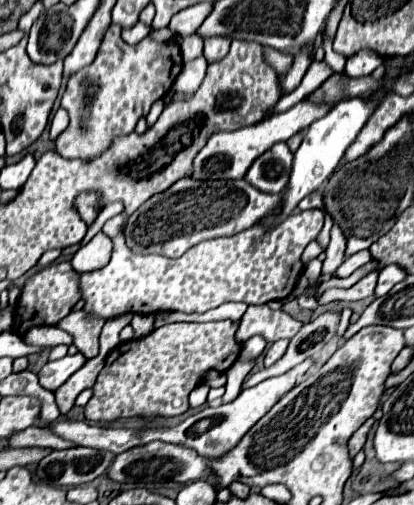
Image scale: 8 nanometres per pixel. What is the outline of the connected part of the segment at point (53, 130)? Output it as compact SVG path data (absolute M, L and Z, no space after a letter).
M58 108L56 110L56 114L54 114L54 118L52 118L52 124L50 124L50 138L54 140L66 126L68 126L68 112L64 110L64 108Z

